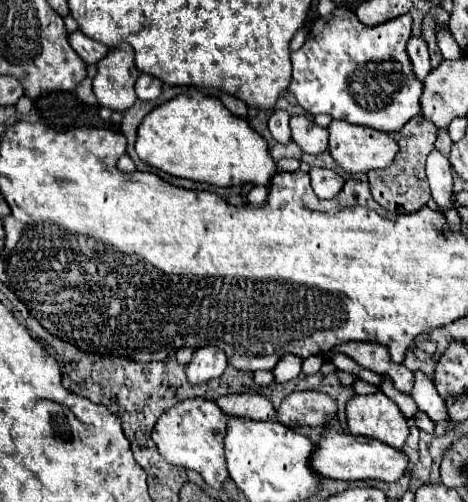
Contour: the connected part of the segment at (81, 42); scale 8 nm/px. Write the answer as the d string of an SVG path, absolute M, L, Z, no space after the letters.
M75 30L73 34L69 34L69 44L83 58L85 64L97 64L107 54L107 48L101 42L95 42L95 40L87 38L81 30Z

